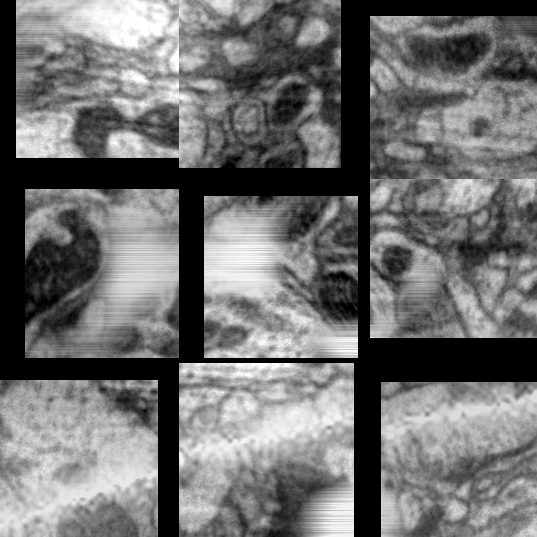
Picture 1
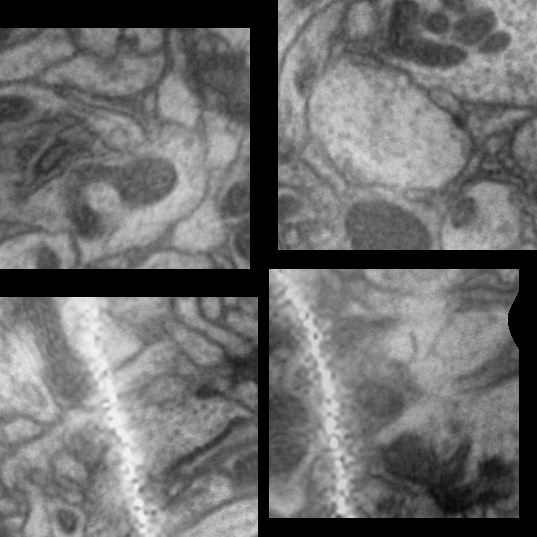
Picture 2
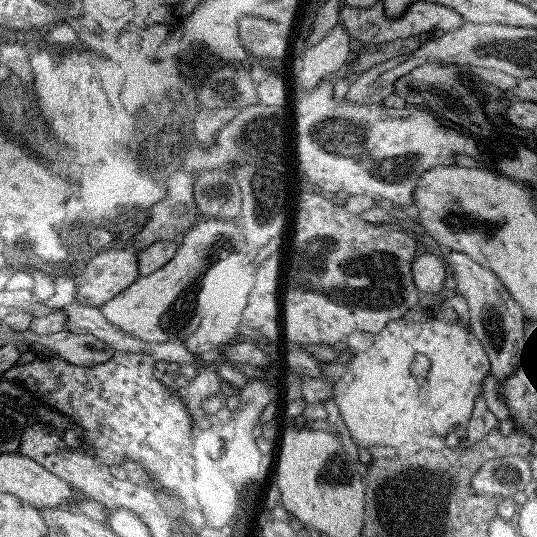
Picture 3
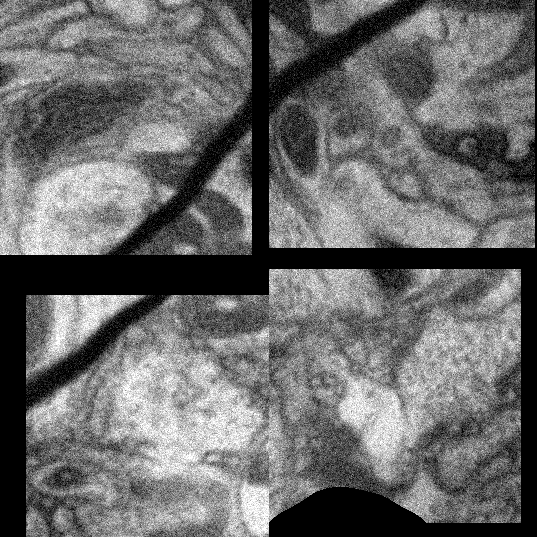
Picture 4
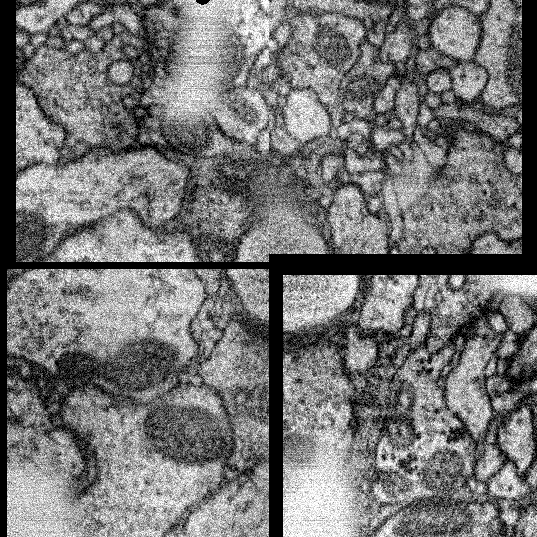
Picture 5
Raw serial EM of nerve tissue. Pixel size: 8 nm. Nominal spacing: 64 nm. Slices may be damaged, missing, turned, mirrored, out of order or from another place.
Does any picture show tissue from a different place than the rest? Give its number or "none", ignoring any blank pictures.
5

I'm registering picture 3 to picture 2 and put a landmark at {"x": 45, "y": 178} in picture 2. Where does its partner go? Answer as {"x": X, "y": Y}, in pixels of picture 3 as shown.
{"x": 458, "y": 119}

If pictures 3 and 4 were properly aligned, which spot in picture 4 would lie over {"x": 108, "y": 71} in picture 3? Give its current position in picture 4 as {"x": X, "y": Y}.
{"x": 457, "y": 10}

